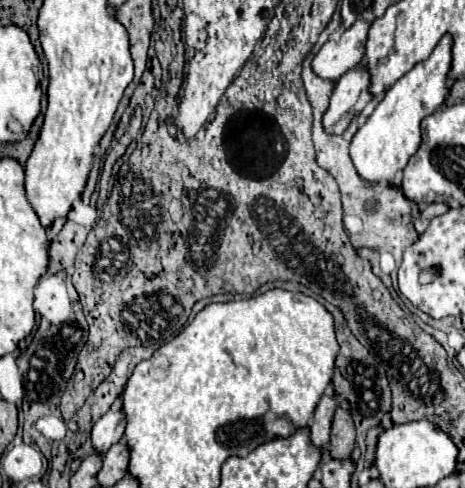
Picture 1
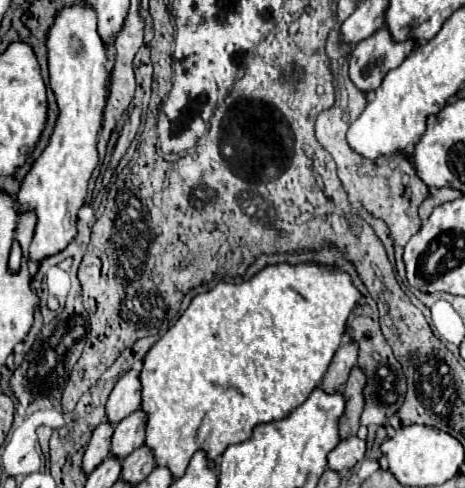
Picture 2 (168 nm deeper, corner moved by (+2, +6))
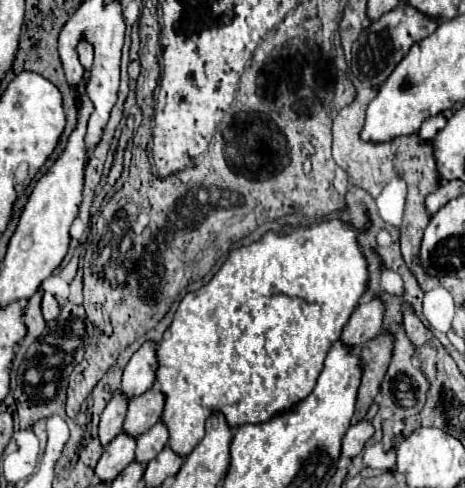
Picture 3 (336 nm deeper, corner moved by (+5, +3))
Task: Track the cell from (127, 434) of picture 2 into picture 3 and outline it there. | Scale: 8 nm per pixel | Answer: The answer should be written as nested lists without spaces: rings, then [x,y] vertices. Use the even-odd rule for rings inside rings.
[[[155,385],[143,395],[131,397],[123,431],[131,437],[139,437],[151,429],[163,415],[163,393],[155,391]]]

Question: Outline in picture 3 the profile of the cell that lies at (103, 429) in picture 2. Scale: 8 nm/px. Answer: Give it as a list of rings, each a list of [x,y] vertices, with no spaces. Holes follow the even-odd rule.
[[[117,391],[113,395],[113,399],[107,403],[107,407],[101,413],[101,421],[99,421],[99,439],[101,445],[107,445],[113,437],[117,437],[123,429],[123,421],[125,421],[125,413],[127,413],[127,403],[129,397],[123,395],[121,391]]]

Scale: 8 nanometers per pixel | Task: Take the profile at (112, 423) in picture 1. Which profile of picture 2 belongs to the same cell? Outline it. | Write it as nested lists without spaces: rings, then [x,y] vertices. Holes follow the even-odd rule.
[[[126,372],[114,386],[106,402],[106,420],[118,424],[140,408],[140,382],[138,372]]]

